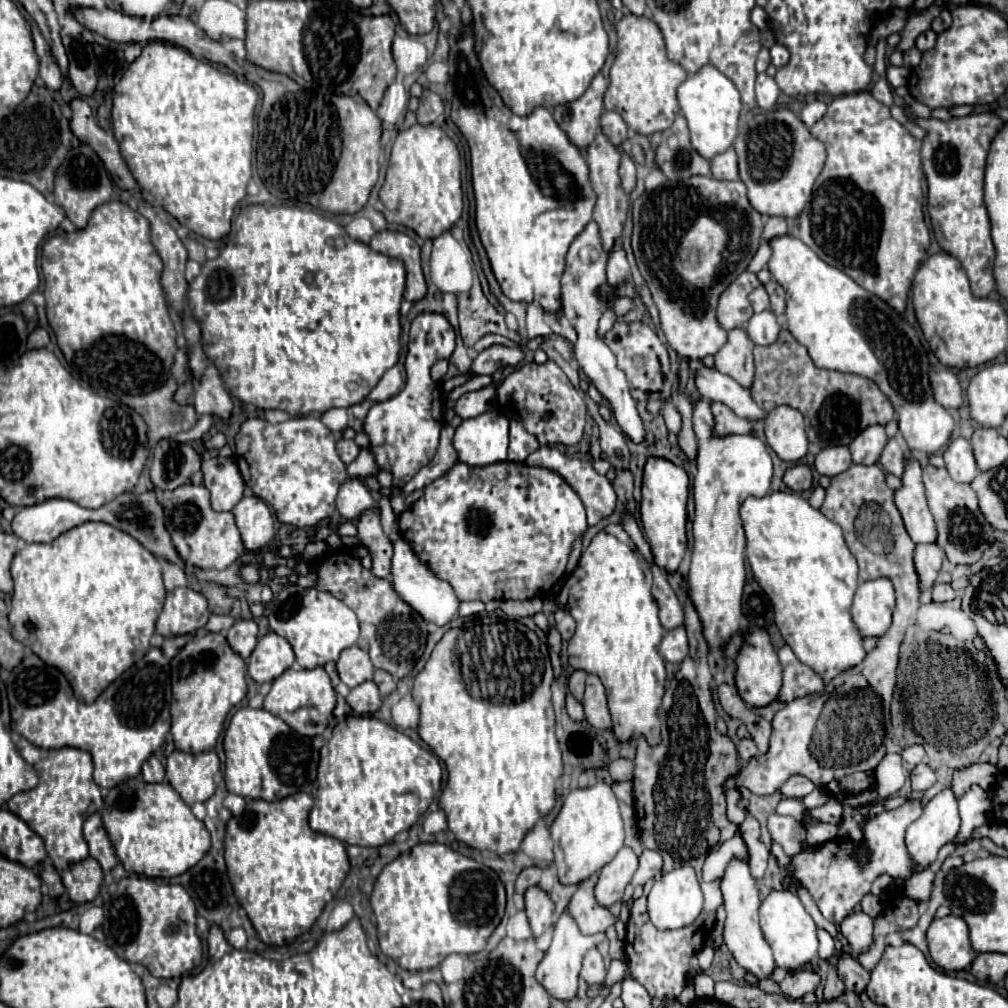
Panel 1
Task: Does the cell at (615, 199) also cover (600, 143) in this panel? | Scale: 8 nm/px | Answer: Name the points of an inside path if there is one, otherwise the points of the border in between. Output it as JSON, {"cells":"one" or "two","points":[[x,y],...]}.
{"cells":"one","points":[[608,171]]}

